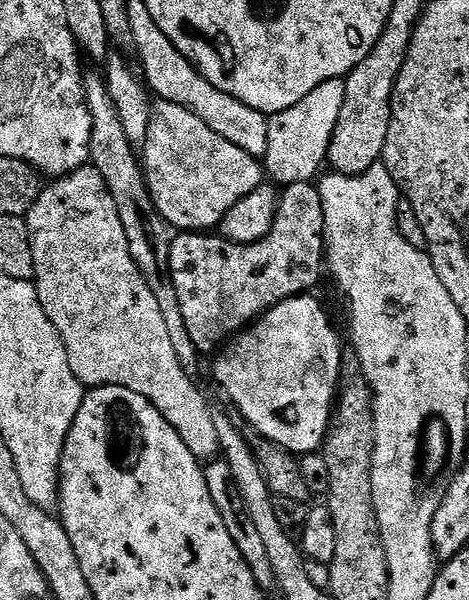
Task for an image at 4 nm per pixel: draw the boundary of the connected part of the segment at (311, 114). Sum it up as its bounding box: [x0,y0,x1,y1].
[264,78,345,186]

